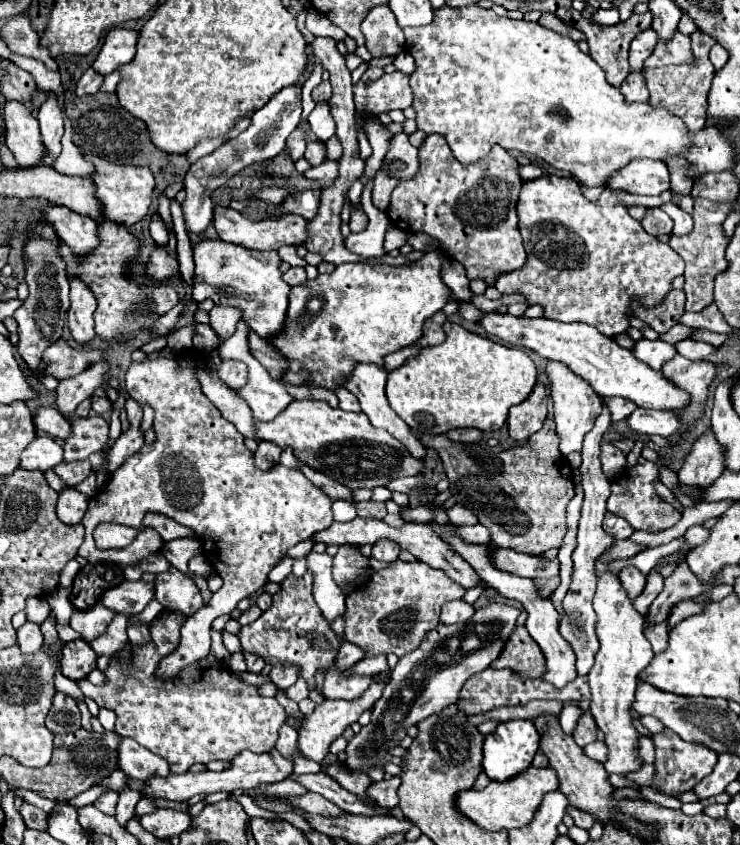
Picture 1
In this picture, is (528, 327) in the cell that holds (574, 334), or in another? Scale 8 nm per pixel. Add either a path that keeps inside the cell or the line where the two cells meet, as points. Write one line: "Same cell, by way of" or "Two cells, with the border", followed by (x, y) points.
Same cell, by way of (530, 325)

